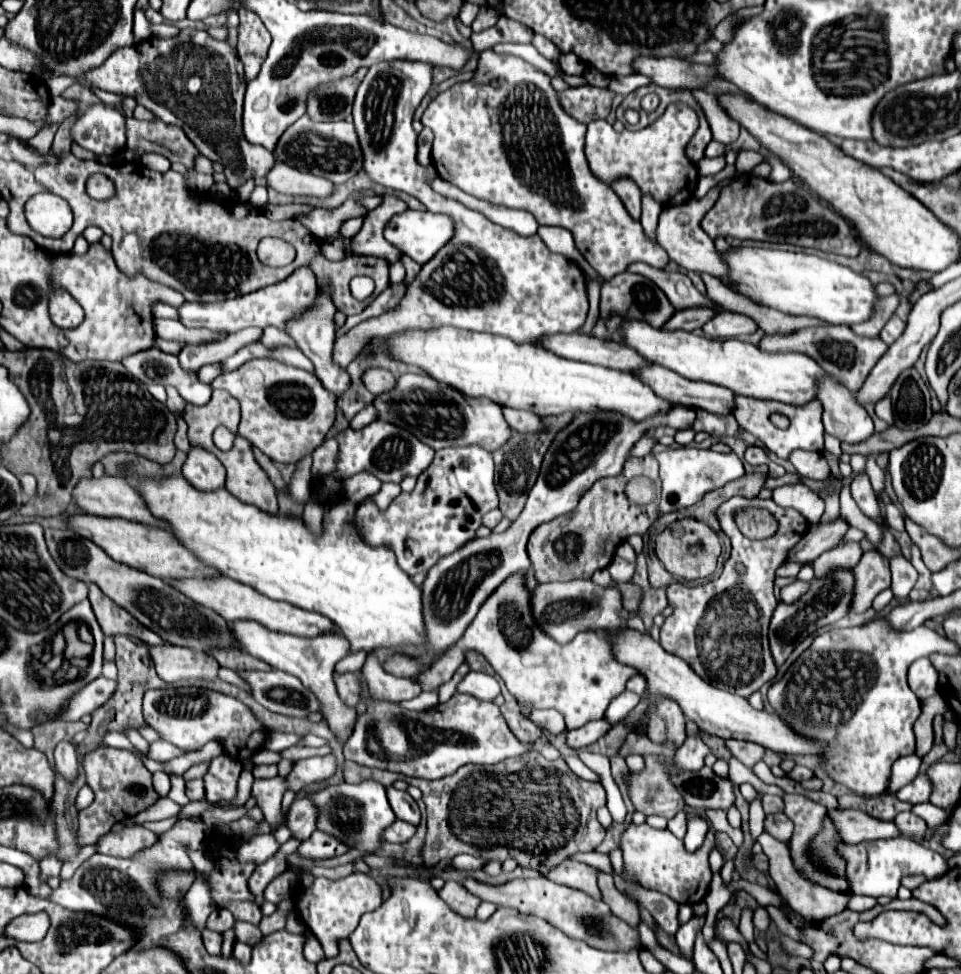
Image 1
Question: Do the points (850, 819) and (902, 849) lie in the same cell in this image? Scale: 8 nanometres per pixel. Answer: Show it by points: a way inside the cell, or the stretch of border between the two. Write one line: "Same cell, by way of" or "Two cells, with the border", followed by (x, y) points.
Two cells, with the border (843, 841), (847, 844), (860, 844), (861, 842), (866, 841), (898, 838), (903, 836)

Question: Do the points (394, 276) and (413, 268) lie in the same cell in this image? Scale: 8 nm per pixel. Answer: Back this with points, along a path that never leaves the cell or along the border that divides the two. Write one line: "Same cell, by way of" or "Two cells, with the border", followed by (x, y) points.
Two cells, with the border (399, 261), (402, 262), (406, 270), (406, 277), (404, 283)

